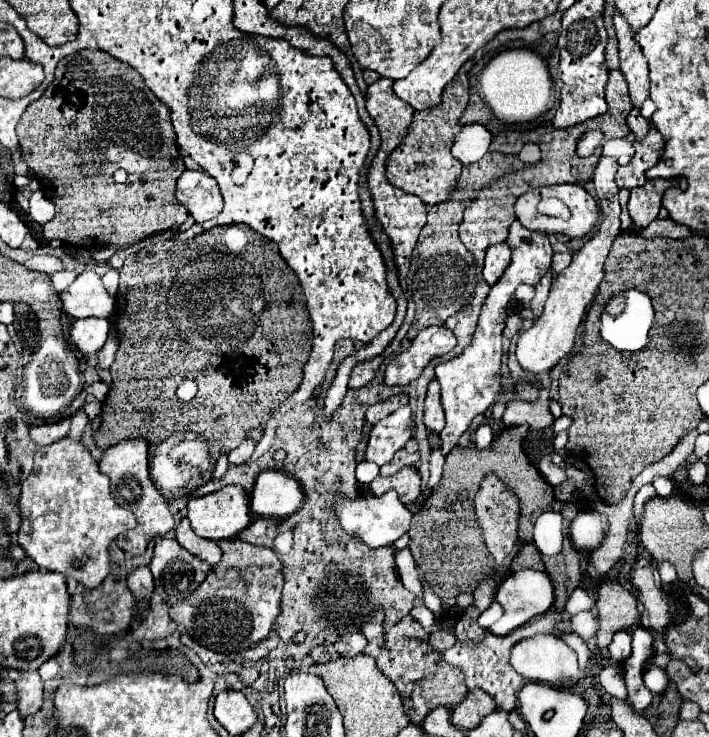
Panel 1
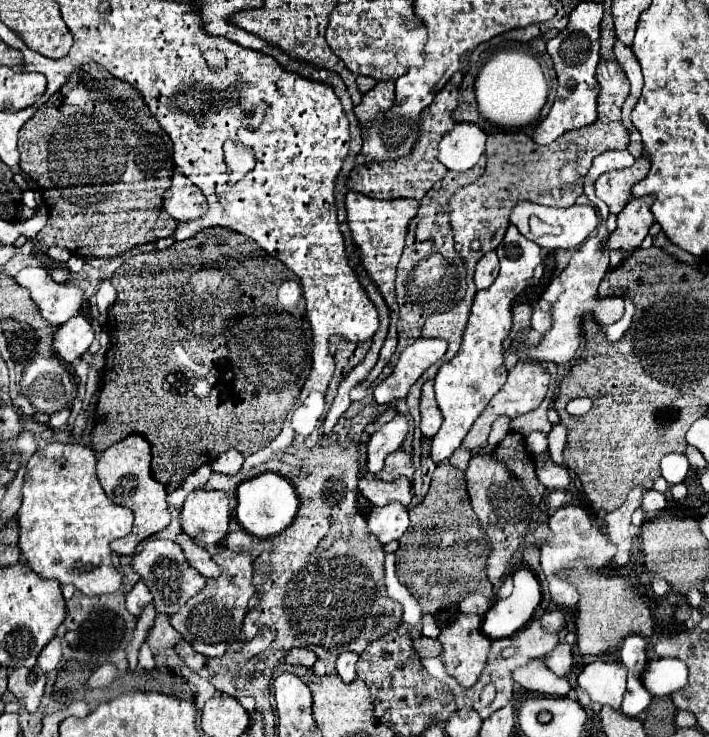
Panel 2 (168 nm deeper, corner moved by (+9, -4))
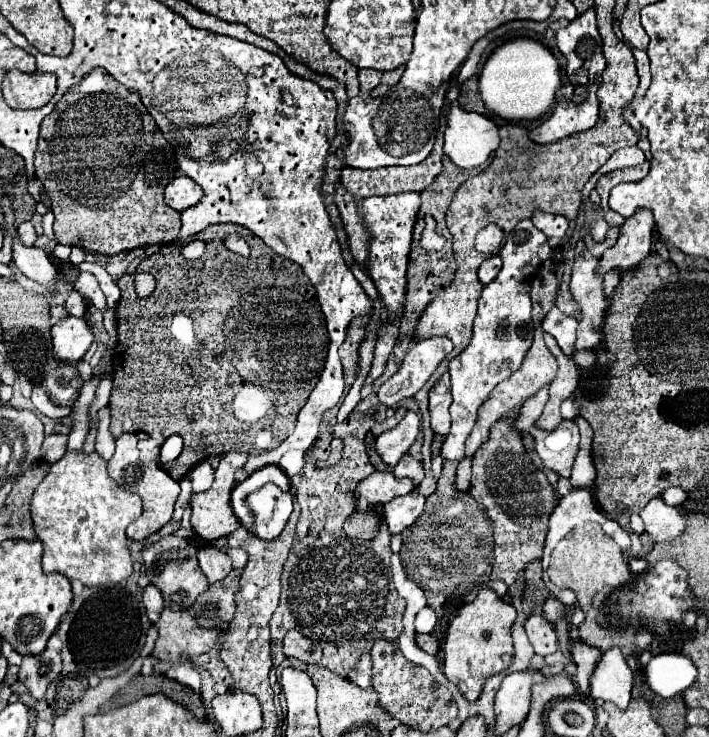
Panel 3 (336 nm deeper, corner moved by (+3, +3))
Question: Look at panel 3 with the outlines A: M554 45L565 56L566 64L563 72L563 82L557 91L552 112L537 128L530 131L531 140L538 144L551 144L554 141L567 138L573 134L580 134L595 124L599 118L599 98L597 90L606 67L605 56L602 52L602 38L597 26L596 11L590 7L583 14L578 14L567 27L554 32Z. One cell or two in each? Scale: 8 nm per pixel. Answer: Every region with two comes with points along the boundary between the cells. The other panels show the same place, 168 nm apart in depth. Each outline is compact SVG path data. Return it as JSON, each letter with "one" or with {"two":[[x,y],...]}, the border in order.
{"A":"one"}

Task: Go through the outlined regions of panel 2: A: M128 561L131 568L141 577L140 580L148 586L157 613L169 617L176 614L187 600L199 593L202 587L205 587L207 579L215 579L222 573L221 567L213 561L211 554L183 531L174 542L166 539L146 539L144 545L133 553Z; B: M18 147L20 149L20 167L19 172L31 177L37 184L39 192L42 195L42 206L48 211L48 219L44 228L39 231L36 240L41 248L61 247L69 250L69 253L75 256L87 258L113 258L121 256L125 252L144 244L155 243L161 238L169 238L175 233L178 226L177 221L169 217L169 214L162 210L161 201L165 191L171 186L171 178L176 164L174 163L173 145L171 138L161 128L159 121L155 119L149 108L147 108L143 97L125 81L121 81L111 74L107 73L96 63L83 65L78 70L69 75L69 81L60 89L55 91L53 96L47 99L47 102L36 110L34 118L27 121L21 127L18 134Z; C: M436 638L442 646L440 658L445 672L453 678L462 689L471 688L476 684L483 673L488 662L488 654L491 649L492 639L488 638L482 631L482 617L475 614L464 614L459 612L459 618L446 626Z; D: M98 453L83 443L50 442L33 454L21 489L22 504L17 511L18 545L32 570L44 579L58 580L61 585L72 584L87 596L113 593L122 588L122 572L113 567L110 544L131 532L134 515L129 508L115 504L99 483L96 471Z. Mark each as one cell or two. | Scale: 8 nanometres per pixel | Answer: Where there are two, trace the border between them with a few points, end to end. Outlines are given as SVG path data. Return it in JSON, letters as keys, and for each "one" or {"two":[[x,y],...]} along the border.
{"A":{"two":[[176,540],[186,560],[206,579]]},"B":"one","C":"one","D":"one"}

